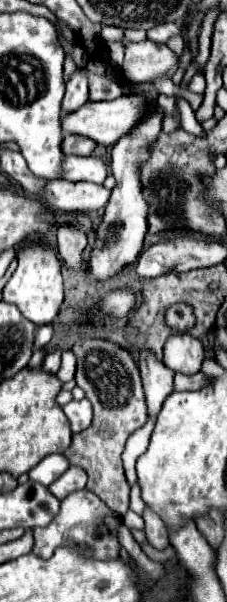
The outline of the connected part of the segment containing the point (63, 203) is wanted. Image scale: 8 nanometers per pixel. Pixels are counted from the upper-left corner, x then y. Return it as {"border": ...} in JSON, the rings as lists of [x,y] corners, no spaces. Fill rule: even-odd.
{"border":[[[54,179],[46,185],[42,197],[60,211],[68,213],[92,213],[106,205],[110,191],[96,183],[72,183],[64,179]]]}

